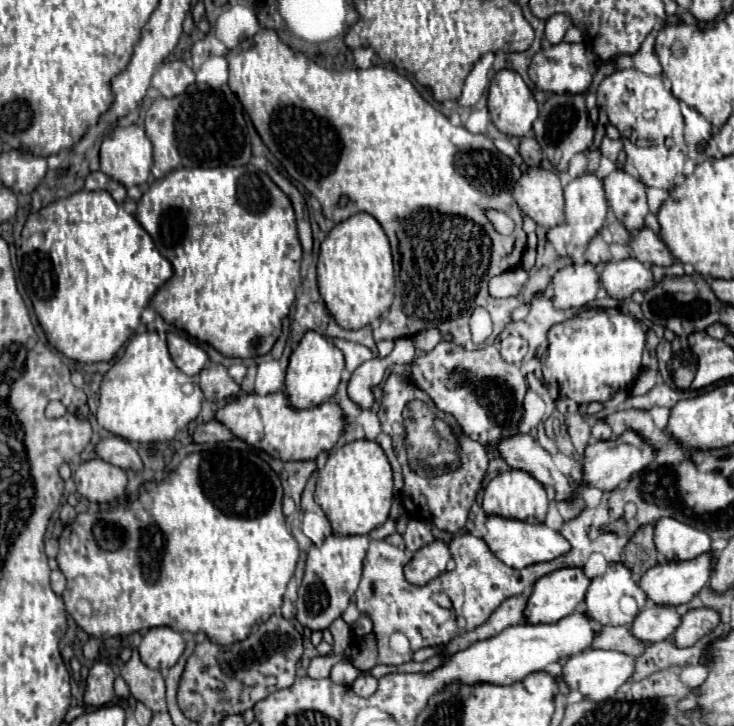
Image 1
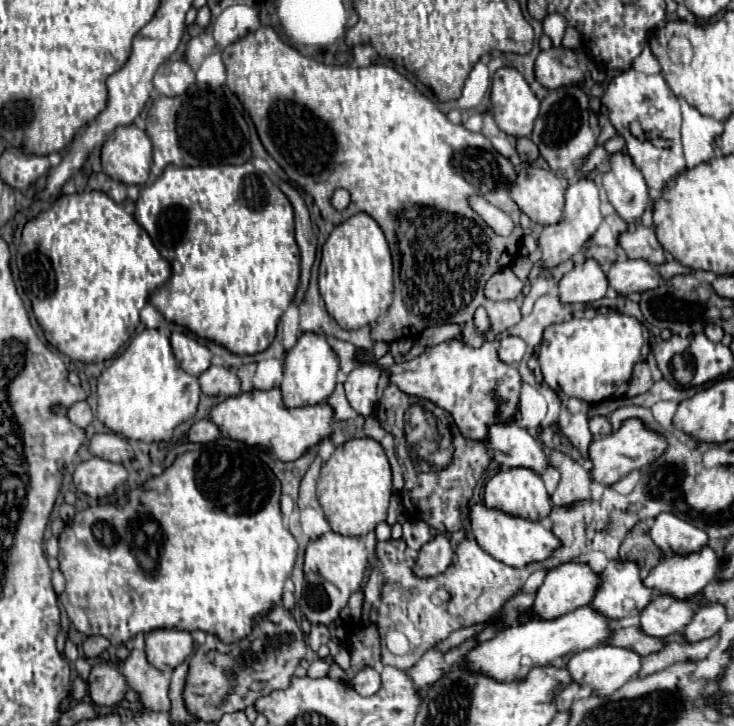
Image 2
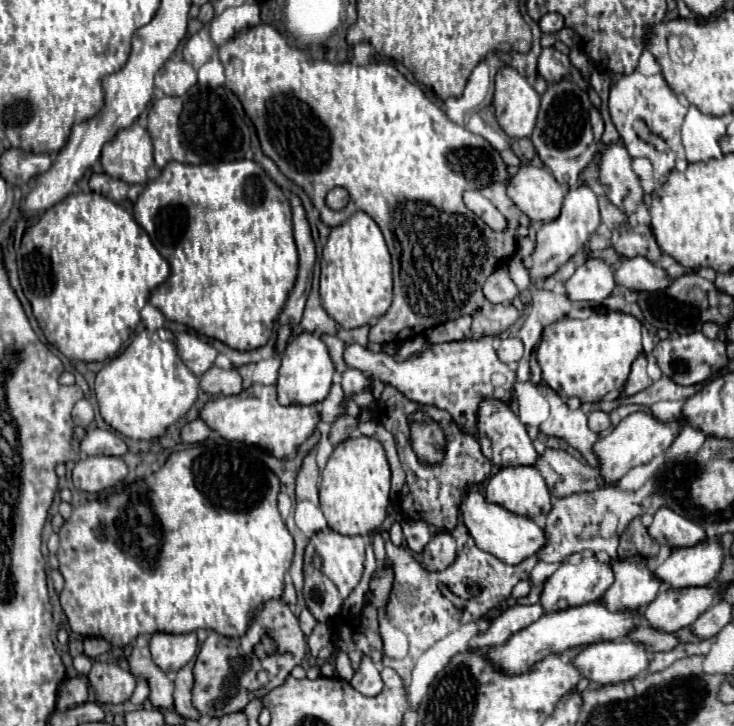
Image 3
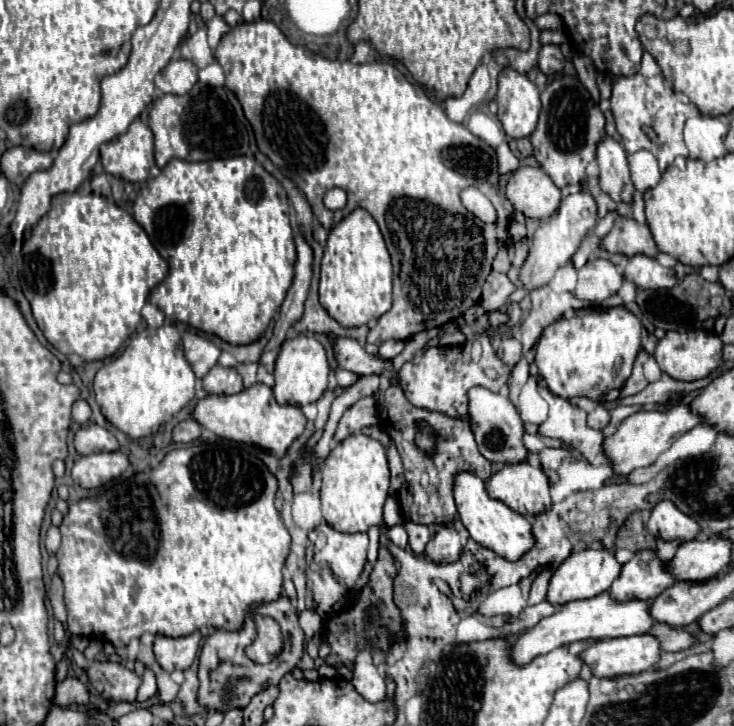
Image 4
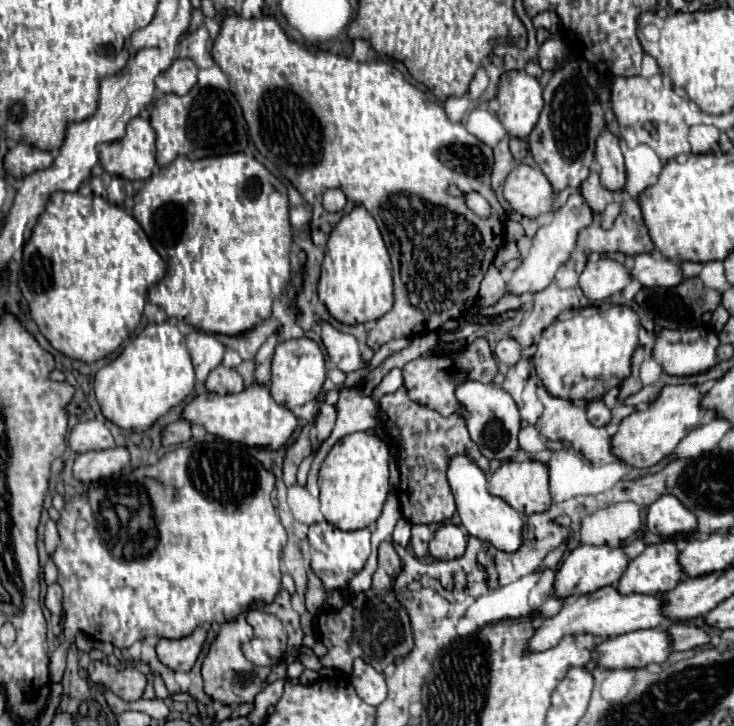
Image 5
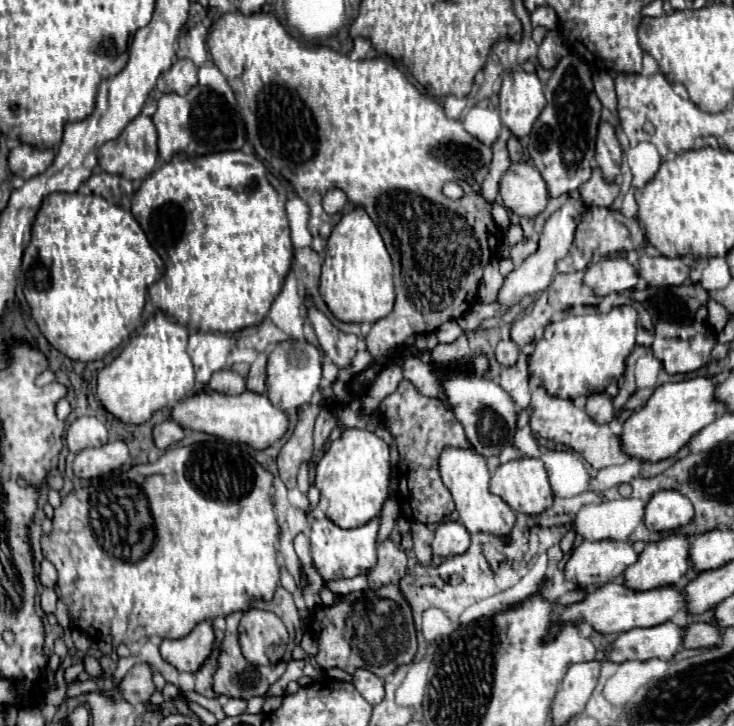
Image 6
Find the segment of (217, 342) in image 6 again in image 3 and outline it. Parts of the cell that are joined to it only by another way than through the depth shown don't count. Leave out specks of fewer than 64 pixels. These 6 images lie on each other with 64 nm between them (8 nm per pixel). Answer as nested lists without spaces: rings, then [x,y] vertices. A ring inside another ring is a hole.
[[[190,332],[176,334],[176,350],[180,352],[186,368],[196,376],[202,376],[214,364],[214,358],[218,354],[208,342]]]

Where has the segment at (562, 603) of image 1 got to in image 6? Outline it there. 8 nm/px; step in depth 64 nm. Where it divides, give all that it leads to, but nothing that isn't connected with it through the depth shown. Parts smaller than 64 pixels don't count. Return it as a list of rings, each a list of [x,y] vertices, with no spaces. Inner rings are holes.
[[[582,542],[572,550],[566,566],[564,580],[576,580],[580,588],[588,590],[596,584],[606,584],[618,578],[630,564],[636,562],[636,552],[630,542]]]

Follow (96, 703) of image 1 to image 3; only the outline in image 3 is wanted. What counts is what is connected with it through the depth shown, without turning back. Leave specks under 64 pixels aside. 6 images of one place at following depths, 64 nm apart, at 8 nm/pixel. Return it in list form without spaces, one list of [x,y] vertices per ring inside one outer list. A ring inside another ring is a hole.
[[[94,662],[88,680],[98,704],[126,702],[136,688],[136,678],[128,670],[106,662]]]

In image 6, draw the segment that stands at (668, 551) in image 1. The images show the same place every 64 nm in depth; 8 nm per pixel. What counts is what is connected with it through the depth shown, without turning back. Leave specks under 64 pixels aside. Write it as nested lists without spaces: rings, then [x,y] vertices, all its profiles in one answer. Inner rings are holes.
[[[660,490],[646,504],[644,524],[652,532],[668,532],[690,524],[694,508],[686,496],[676,490]]]

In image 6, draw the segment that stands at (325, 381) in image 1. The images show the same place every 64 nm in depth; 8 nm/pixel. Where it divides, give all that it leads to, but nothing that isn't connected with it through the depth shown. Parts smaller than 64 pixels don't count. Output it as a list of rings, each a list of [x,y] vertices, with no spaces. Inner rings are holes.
[[[284,340],[274,346],[274,350],[268,354],[268,398],[276,408],[288,410],[288,408],[300,408],[310,402],[312,394],[320,388],[322,378],[322,362],[320,362],[320,350],[312,346],[306,340]]]

